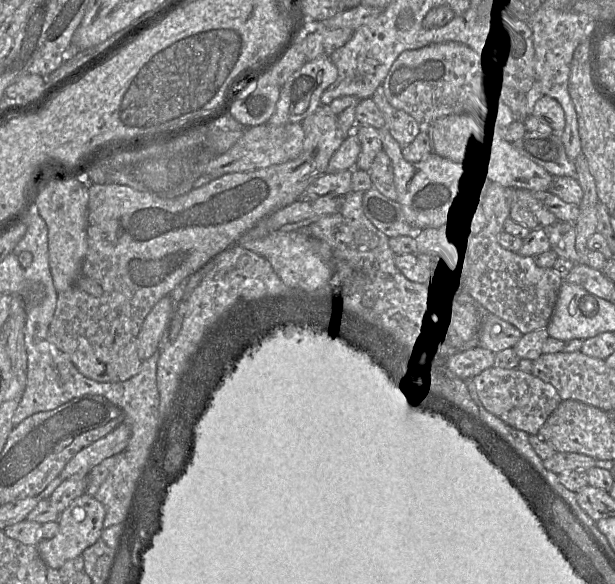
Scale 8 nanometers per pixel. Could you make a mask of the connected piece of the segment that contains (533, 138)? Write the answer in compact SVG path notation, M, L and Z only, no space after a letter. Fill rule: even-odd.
M526 130L515 144L550 174L575 177L575 161L567 156L560 133Z

